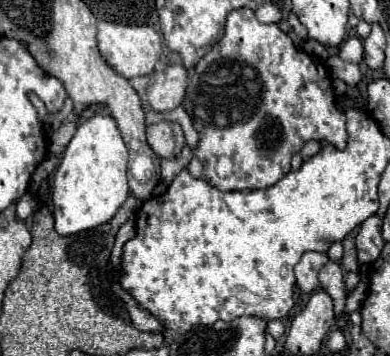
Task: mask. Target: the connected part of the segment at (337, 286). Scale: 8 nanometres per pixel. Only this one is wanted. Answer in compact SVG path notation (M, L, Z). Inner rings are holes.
M328 261L320 271L320 285L332 297L334 313L340 315L344 309L344 299L346 299L346 285L344 285L342 267L334 261Z

